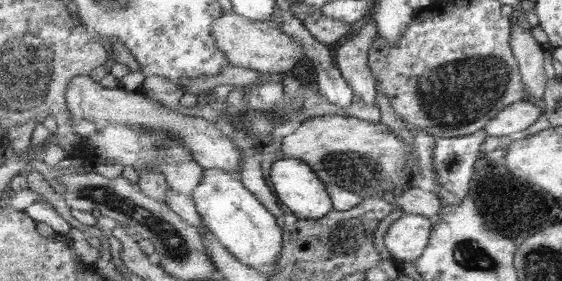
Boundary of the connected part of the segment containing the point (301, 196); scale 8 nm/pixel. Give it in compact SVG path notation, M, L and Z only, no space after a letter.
M283 157L271 165L270 182L272 182L277 198L294 213L298 219L320 219L331 213L334 204L329 196L324 179L301 158Z

